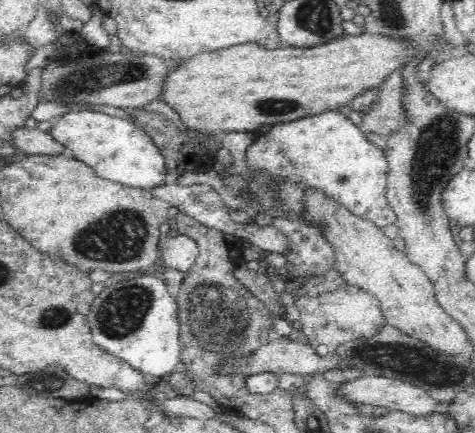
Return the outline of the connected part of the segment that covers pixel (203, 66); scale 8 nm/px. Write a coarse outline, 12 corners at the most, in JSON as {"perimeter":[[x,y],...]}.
{"perimeter":[[364,31],[234,45],[170,70],[159,99],[221,135],[349,105],[411,57]]}

